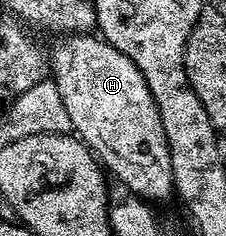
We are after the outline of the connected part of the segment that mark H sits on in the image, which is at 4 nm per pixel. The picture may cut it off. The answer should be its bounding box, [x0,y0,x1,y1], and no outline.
[48,33,175,201]

